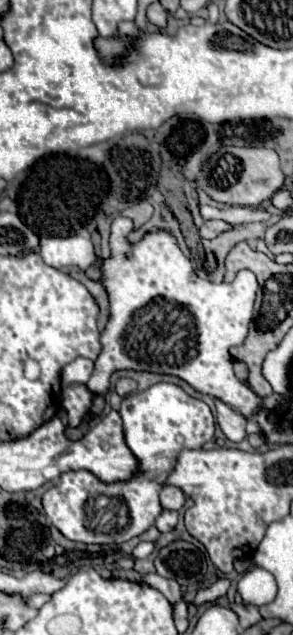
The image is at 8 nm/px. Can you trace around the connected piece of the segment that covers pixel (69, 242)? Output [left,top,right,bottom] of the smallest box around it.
[38,233,96,269]

